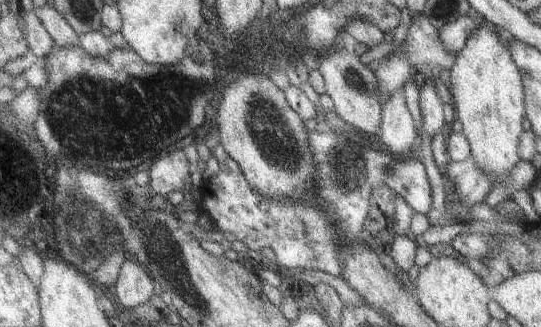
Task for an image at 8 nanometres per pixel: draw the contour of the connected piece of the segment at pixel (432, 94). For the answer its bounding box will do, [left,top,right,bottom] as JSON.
[418,79,448,138]

